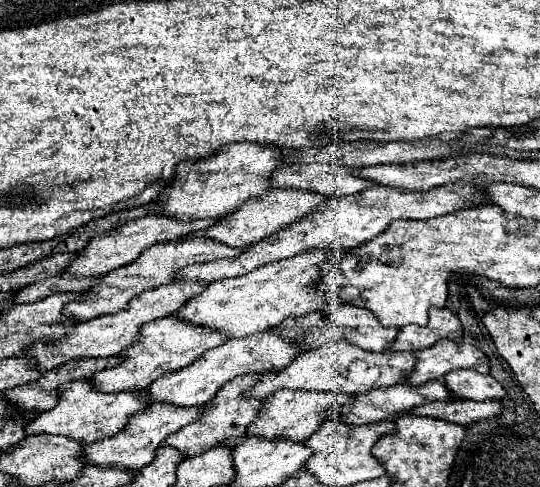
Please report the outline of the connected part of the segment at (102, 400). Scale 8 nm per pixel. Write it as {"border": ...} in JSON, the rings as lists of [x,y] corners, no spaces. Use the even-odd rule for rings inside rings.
{"border":[[[77,380],[71,384],[63,384],[59,388],[59,402],[53,410],[43,412],[39,418],[25,424],[25,434],[61,434],[73,438],[81,444],[91,444],[109,436],[115,436],[123,430],[127,420],[139,410],[147,408],[147,396],[143,392],[115,392],[101,394],[87,380]]]}

